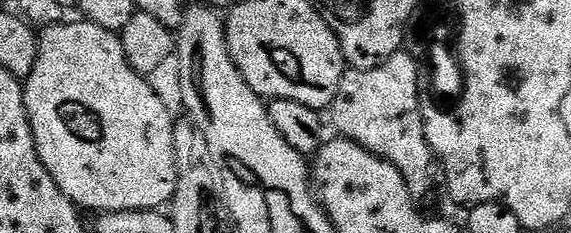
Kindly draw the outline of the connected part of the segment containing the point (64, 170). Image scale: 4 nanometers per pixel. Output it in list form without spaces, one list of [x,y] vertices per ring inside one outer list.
[[[69,19],[60,25],[52,25],[40,30],[35,71],[31,71],[31,75],[24,78],[23,81],[27,115],[33,128],[35,147],[39,151],[39,159],[43,163],[43,167],[51,175],[51,179],[55,179],[59,191],[63,191],[63,195],[67,195],[67,199],[71,199],[73,204],[82,210],[94,209],[94,214],[97,215],[114,213],[115,211],[139,211],[140,209],[160,210],[172,202],[175,195],[175,183],[177,182],[175,139],[173,138],[175,117],[169,114],[169,109],[165,106],[164,99],[145,81],[148,80],[142,74],[136,73],[131,67],[131,63],[127,63],[127,55],[123,51],[123,43],[114,30],[104,29],[96,25],[95,22],[84,19],[78,19],[78,21]]]

